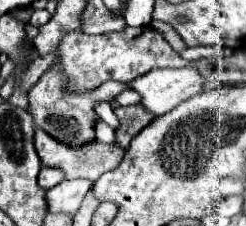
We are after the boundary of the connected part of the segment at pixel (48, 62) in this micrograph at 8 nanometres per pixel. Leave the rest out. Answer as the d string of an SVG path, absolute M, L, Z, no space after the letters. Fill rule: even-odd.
M127 26L119 33L103 33L103 35L85 35L81 31L71 31L67 35L63 35L63 39L59 41L57 49L47 53L47 55L37 55L35 61L27 63L27 69L21 73L19 79L19 87L23 91L29 91L39 79L41 75L55 65L59 59L61 71L67 75L67 83L63 87L63 91L73 91L73 93L85 93L85 91L93 91L97 89L101 83L105 81L123 81L129 83L135 77L141 77L143 73L155 69L155 67L183 67L183 65L191 65L197 67L207 79L213 79L213 75L217 71L221 71L221 61L219 59L201 59L201 61L185 61L181 59L171 45L163 39L163 35L150 26L130 27Z

